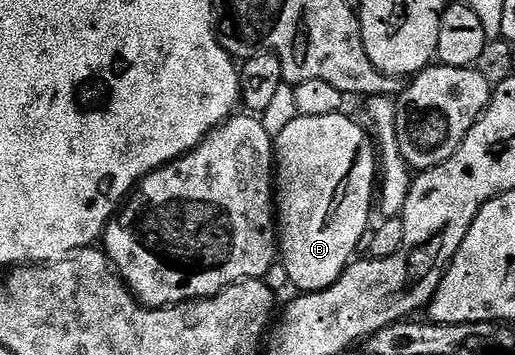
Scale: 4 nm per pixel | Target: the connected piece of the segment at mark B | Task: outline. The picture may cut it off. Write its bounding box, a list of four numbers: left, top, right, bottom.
[274,113,378,293]

